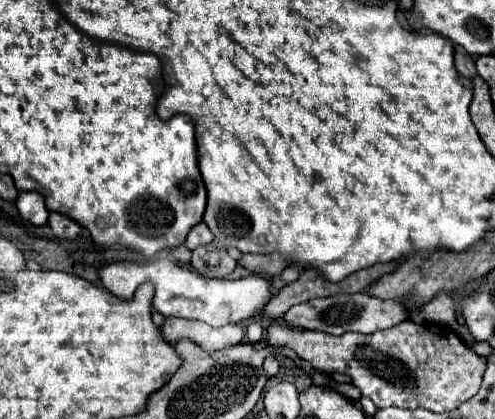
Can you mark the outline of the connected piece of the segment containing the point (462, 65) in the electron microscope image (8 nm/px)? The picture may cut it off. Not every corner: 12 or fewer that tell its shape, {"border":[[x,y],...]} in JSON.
{"border":[[460,47],[456,51],[456,69],[462,77],[474,79],[474,59]]}

